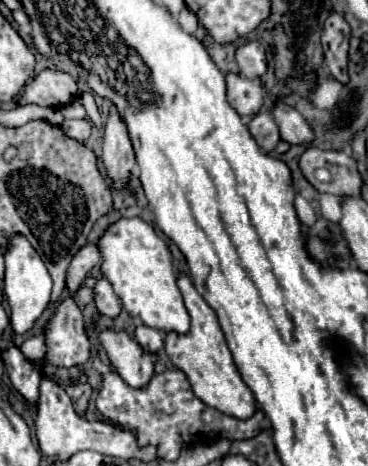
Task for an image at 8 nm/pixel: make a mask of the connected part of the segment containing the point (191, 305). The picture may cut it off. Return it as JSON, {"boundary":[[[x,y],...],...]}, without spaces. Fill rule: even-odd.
{"boundary":[[[178,274],[178,288],[182,292],[186,310],[190,314],[190,330],[186,334],[176,334],[176,332],[166,334],[164,350],[170,358],[170,362],[188,376],[194,394],[204,404],[208,404],[220,412],[226,412],[230,416],[238,416],[238,418],[252,416],[256,412],[254,394],[246,386],[246,382],[242,380],[238,366],[232,360],[232,354],[228,350],[228,344],[226,344],[226,338],[222,334],[216,312],[196,292],[192,280],[186,274]]]}

